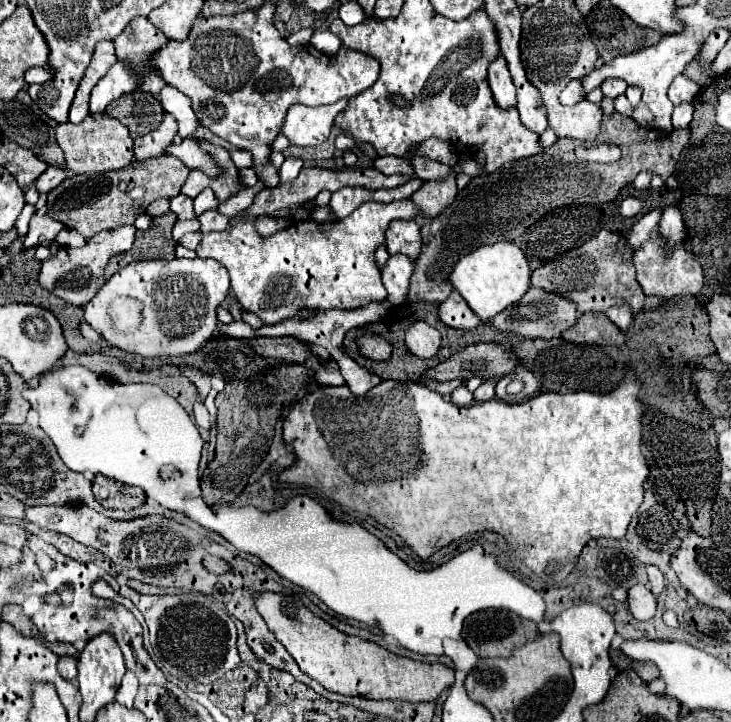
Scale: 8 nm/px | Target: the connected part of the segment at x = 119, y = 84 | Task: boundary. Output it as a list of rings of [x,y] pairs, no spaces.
[[[117,61],[113,69],[109,69],[109,73],[93,87],[91,113],[103,113],[111,101],[135,89],[137,89],[137,79],[127,71],[127,67],[121,61]]]

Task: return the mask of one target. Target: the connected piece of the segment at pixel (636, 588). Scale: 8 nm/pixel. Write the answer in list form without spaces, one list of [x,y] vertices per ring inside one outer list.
[[[633,585],[629,589],[629,609],[639,621],[651,619],[657,609],[657,599],[653,599],[653,593],[645,585]]]

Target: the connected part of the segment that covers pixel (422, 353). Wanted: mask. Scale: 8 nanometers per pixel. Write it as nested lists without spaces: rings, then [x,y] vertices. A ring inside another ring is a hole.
[[[415,321],[409,329],[407,329],[407,337],[405,337],[405,345],[409,347],[409,351],[417,357],[435,357],[439,347],[441,347],[441,335],[435,327],[427,325],[425,321]]]

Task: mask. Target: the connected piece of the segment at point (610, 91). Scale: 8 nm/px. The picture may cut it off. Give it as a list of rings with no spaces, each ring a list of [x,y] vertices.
[[[613,77],[613,79],[603,81],[603,95],[605,95],[605,97],[615,99],[617,95],[625,93],[625,89],[627,89],[627,83],[621,81],[621,79],[615,79],[615,77]]]

